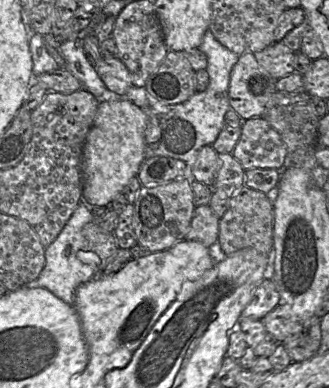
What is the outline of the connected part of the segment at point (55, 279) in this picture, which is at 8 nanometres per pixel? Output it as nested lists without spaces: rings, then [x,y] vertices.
[[[80,203],[55,241],[45,248],[45,266],[40,275],[25,286],[45,288],[63,302],[74,305],[76,289],[99,276],[95,267],[83,264],[77,258],[77,252],[81,250],[83,243],[82,229],[93,221],[95,217],[92,211],[85,204]]]

